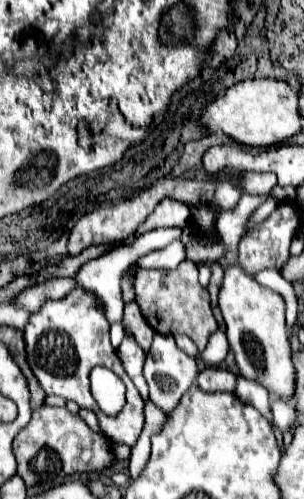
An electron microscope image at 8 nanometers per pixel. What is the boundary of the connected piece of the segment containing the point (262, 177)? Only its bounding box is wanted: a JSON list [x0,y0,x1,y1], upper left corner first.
[241,172,277,196]

